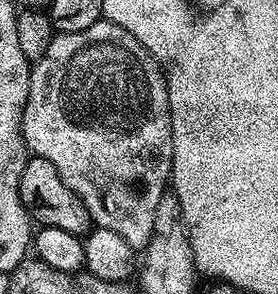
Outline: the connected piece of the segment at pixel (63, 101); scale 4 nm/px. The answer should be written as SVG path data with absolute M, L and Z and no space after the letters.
M102 20L91 24L91 28L83 28L83 32L71 32L70 34L54 33L51 44L47 44L47 52L40 60L32 63L29 71L29 91L27 92L27 104L21 121L21 131L25 137L26 147L36 157L43 160L51 160L55 164L55 172L83 200L90 219L100 229L116 232L123 236L127 244L135 252L144 251L149 241L153 238L155 228L155 210L159 205L160 198L167 193L167 187L171 182L173 172L173 129L171 128L171 108L169 107L169 93L165 83L165 75L157 61L123 28L119 28L114 22Z

